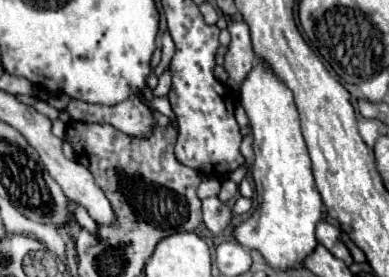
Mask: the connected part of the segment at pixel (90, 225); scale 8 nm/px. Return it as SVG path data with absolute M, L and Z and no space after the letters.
M76 207L74 215L76 215L76 219L78 219L78 223L80 223L82 229L86 229L86 231L92 233L92 235L98 235L98 225L96 225L96 221L84 211L84 207Z

